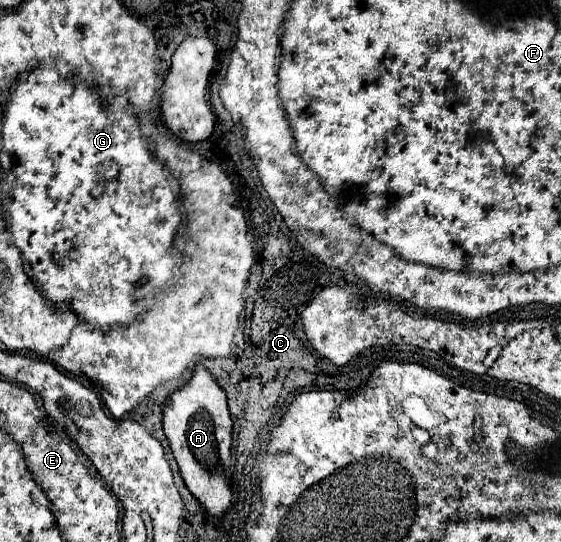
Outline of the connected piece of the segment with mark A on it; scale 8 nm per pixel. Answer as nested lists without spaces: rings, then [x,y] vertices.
[[[196,365],[192,379],[166,399],[166,403],[162,405],[162,423],[186,487],[206,507],[208,515],[220,517],[228,509],[232,499],[232,419],[226,405],[226,393],[206,367]]]

